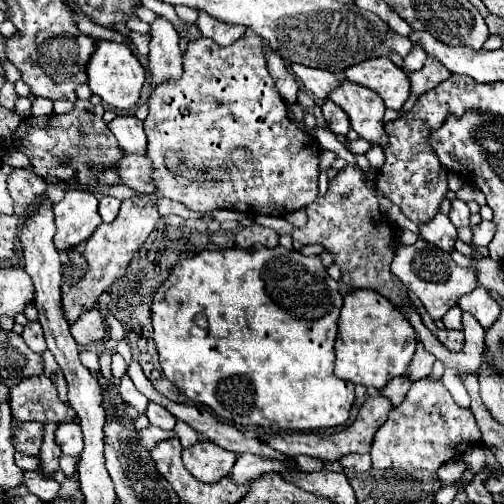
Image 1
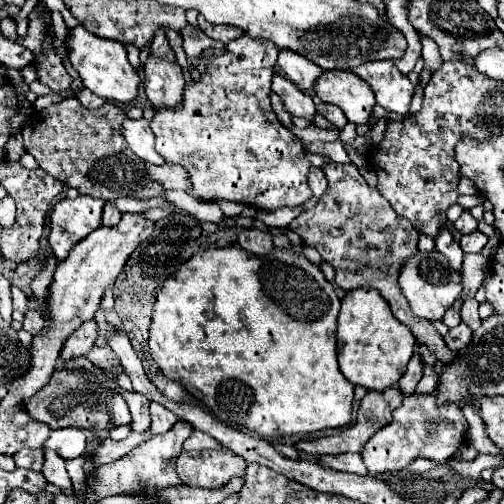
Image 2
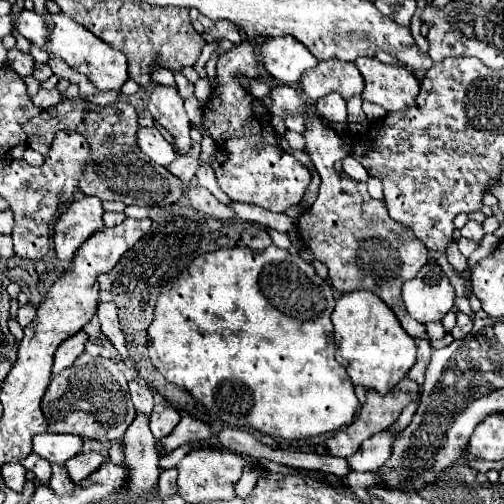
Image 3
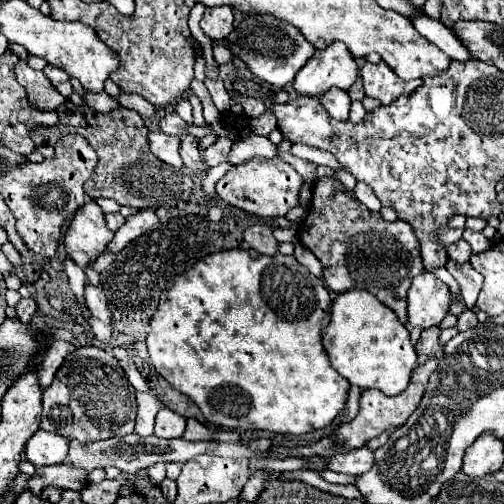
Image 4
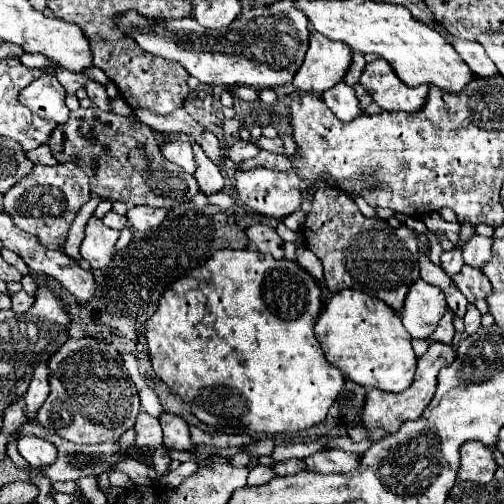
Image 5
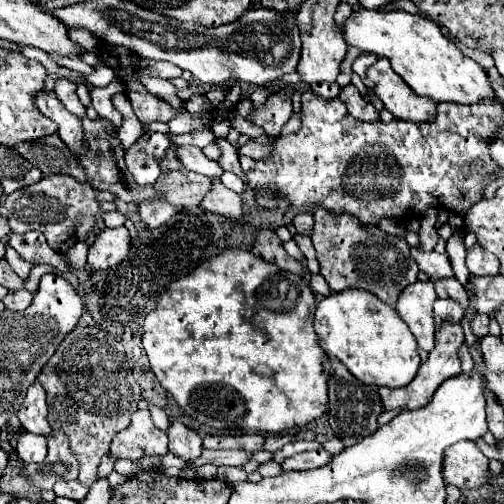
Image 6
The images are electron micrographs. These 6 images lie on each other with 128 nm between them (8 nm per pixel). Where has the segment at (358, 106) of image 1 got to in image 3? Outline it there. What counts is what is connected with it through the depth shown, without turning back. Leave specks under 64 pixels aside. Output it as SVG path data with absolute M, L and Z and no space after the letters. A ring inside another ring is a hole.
M332 58L328 60L328 64L322 64L318 68L306 70L300 78L300 88L310 100L318 100L332 90L340 92L346 100L362 92L364 80L352 62L340 62L338 58ZM322 64L326 66L326 70L322 70Z

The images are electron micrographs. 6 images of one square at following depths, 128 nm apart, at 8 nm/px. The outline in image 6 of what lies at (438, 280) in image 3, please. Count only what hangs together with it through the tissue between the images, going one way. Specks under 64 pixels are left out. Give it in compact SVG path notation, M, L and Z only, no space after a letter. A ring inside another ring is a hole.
M416 280L404 292L400 292L396 310L400 318L408 324L412 334L416 334L418 346L426 352L432 352L436 348L436 338L434 338L434 314L432 314L432 304L436 300L434 284L432 282L422 282Z

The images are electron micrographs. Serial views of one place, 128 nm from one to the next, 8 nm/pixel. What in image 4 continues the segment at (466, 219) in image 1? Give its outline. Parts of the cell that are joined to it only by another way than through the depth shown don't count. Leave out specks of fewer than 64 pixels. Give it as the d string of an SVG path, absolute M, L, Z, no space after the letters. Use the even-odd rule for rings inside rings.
M464 230L464 240L470 244L474 254L486 252L490 248L490 240L482 234L482 232L472 232L472 230Z

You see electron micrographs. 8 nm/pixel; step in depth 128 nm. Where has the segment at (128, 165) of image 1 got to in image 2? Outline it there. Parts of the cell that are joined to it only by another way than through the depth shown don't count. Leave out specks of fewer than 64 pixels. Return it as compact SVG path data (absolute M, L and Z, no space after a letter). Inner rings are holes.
M146 164L150 176L158 182L164 184L168 190L188 190L190 184L190 174L184 166L180 164L162 164L162 166L150 166Z

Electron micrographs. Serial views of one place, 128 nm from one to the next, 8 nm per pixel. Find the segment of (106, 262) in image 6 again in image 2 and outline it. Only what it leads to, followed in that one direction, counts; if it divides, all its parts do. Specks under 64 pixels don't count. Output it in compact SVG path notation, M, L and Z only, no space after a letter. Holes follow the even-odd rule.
M78 196L74 200L64 198L60 200L52 214L50 214L50 246L54 250L54 256L58 262L62 262L70 248L78 244L82 238L86 238L92 230L100 226L104 200L90 198L90 196Z

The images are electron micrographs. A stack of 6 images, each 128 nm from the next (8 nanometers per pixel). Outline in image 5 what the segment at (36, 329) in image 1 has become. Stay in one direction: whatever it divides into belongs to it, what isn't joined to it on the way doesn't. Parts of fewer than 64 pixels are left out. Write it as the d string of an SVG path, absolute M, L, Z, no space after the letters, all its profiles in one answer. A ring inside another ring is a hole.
M20 290L12 296L12 310L14 312L26 312L32 304L34 304L34 296L28 296L24 290Z

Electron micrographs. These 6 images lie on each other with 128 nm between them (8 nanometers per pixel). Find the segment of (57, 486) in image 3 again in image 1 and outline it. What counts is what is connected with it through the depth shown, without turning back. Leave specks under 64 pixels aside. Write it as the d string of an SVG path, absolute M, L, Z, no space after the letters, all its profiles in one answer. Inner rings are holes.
M46 424L44 426L44 442L40 448L40 470L44 476L56 482L64 482L66 476L60 472L60 448L54 444L54 428L56 424Z

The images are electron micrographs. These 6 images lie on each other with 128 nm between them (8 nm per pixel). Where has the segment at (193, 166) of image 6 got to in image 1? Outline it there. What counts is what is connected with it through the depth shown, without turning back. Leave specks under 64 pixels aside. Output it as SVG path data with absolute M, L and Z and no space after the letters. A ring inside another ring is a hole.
M118 116L110 124L112 134L118 138L120 148L126 154L144 154L148 146L148 138L144 132L144 122L136 116Z

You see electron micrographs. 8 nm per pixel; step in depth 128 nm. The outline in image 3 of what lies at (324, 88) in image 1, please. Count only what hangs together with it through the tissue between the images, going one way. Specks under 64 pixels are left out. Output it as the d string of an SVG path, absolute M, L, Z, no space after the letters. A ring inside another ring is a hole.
M294 36L258 38L258 52L268 74L280 84L296 84L304 70L318 64L316 56L312 56L312 52Z

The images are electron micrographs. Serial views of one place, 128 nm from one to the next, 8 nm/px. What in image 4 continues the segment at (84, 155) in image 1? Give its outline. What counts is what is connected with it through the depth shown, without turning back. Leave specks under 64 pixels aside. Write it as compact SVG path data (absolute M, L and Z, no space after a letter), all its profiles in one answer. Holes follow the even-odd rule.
M72 102L60 104L56 110L60 124L54 128L38 128L32 132L38 150L54 150L58 138L66 134L84 136L98 154L98 164L92 176L84 184L84 192L90 198L110 198L120 206L132 208L174 208L178 202L192 196L192 178L170 164L162 164L148 148L148 126L138 112L130 108L120 108L110 114L102 114L90 106L76 106ZM146 190L146 192L144 192Z

